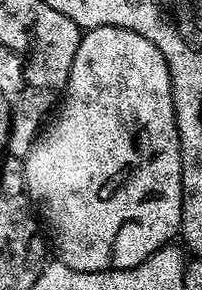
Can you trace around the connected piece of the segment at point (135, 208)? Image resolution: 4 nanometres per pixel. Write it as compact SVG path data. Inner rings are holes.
M101 26L95 30L85 31L76 48L76 60L72 60L72 72L68 72L68 84L53 118L49 123L50 130L49 126L43 129L30 145L30 151L24 164L24 180L30 201L40 211L41 221L48 231L53 253L54 250L58 253L55 254L57 261L64 263L65 266L76 272L85 274L101 270L123 270L148 260L148 256L156 253L161 246L173 243L179 237L180 204L182 203L180 140L174 127L172 80L168 72L168 64L160 52L160 48L156 48L156 44L152 44L152 40L144 40L144 36L136 36L136 32L132 32L128 28L116 28L115 26Z

